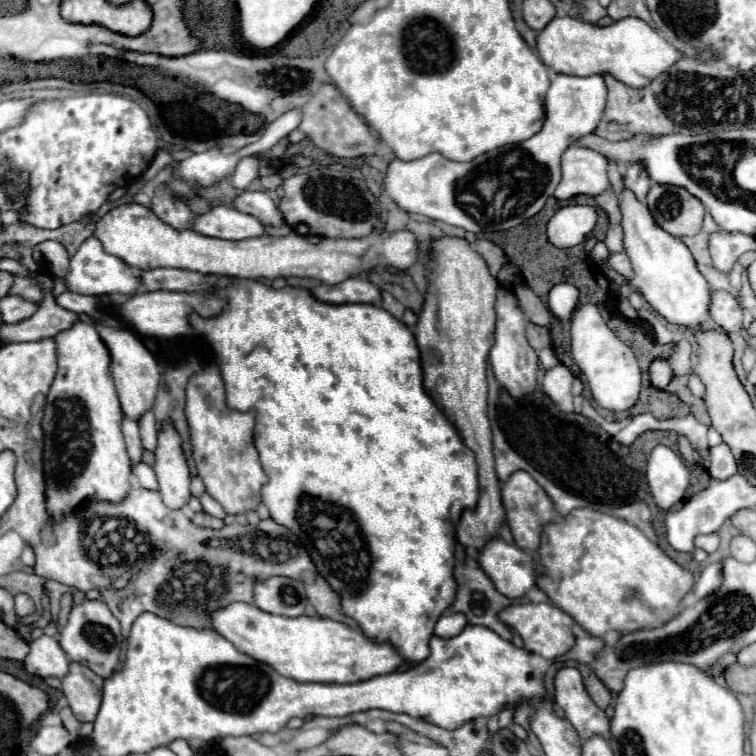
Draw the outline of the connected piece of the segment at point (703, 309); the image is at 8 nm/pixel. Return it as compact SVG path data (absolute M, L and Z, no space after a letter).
M630 190L620 192L620 212L624 228L624 252L632 262L634 276L630 284L648 300L648 304L664 316L670 324L684 328L700 328L708 318L710 286L698 272L696 262L688 246L660 228L644 202L640 202Z

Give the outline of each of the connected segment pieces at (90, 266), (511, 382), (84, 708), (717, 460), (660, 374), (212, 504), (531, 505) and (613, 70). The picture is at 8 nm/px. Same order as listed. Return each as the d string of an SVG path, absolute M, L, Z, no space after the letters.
M96 238L84 240L78 252L70 258L70 266L66 276L62 278L68 292L74 294L134 294L140 290L138 272L126 266L120 258L108 256Z
M498 288L496 296L496 342L490 348L490 366L494 370L496 380L512 394L526 396L536 390L536 374L538 374L538 356L536 350L526 340L526 318L518 304L518 298L508 288Z
M70 664L68 676L62 678L62 692L68 700L70 710L80 722L92 722L100 708L102 678L96 676L84 664Z
M718 444L710 448L710 470L712 476L716 478L728 478L736 474L736 460L728 448L728 444Z
M654 360L652 366L650 366L650 382L664 390L668 386L668 382L672 380L672 370L670 370L670 364L666 360Z
M202 494L202 496L200 496L200 502L202 502L204 512L208 512L208 514L212 514L212 516L216 516L216 518L224 518L224 516L226 516L224 508L222 508L210 494Z
M516 470L514 474L510 474L510 478L506 482L502 482L502 504L504 504L506 520L510 524L510 530L512 530L516 544L524 550L536 552L536 548L540 546L540 532L542 532L544 524L552 522L556 516L552 500L536 484L536 480L532 480L532 476L528 472Z
M556 16L538 34L538 54L542 62L558 74L590 76L608 72L626 86L644 88L674 62L678 62L686 52L664 40L650 24L634 16L616 20L610 26L596 26L574 16Z

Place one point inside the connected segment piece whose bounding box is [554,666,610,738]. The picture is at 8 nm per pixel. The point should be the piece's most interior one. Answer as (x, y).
(583, 715)

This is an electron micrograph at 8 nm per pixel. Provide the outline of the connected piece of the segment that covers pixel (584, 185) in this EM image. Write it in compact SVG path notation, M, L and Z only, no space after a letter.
M570 146L562 154L562 180L554 192L558 200L578 194L596 196L608 188L606 158L590 148Z

